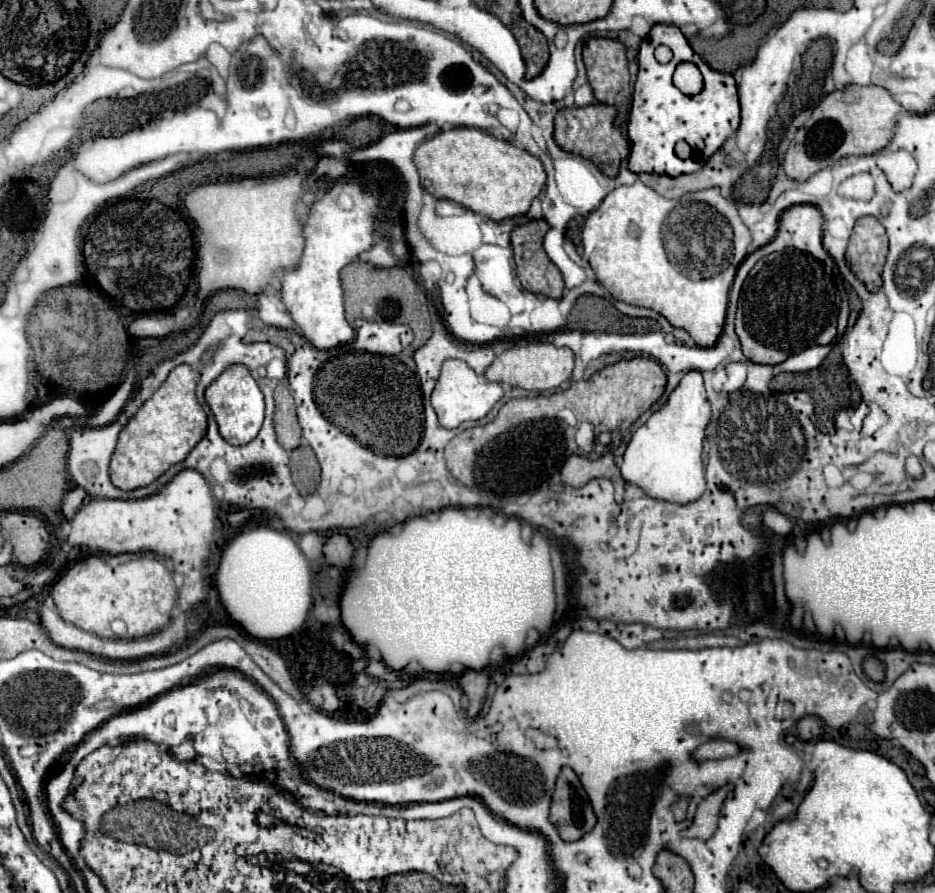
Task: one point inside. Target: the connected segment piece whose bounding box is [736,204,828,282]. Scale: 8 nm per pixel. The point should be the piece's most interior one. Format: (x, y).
(800, 226)

